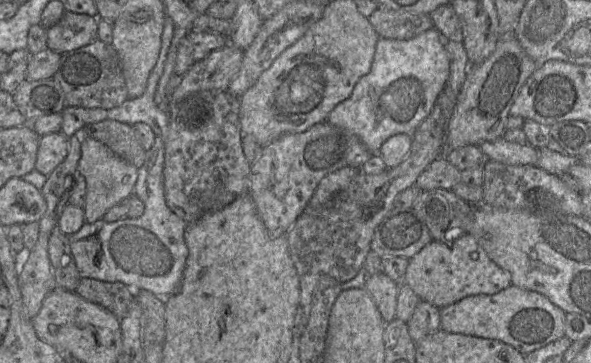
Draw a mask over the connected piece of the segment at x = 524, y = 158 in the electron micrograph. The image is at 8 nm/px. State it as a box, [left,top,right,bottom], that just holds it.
[477,137,539,166]

